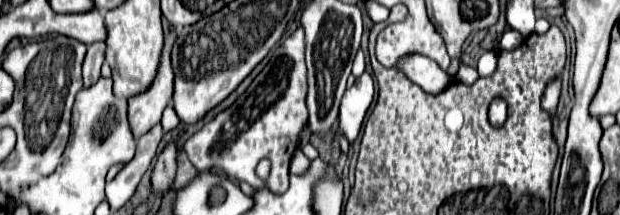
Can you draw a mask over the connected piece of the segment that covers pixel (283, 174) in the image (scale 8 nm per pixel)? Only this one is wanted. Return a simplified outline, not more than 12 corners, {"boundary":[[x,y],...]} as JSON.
{"boundary":[[305,34],[271,52],[249,88],[183,146],[283,194],[307,126]]}

